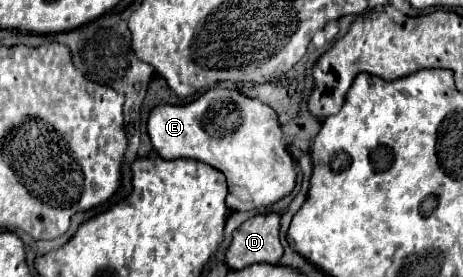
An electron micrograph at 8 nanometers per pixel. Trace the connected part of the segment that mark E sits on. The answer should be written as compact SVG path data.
M218 87L188 105L158 105L150 113L148 135L162 159L198 159L224 173L228 181L226 205L232 211L270 207L296 185L294 159L286 151L276 113L238 91Z

